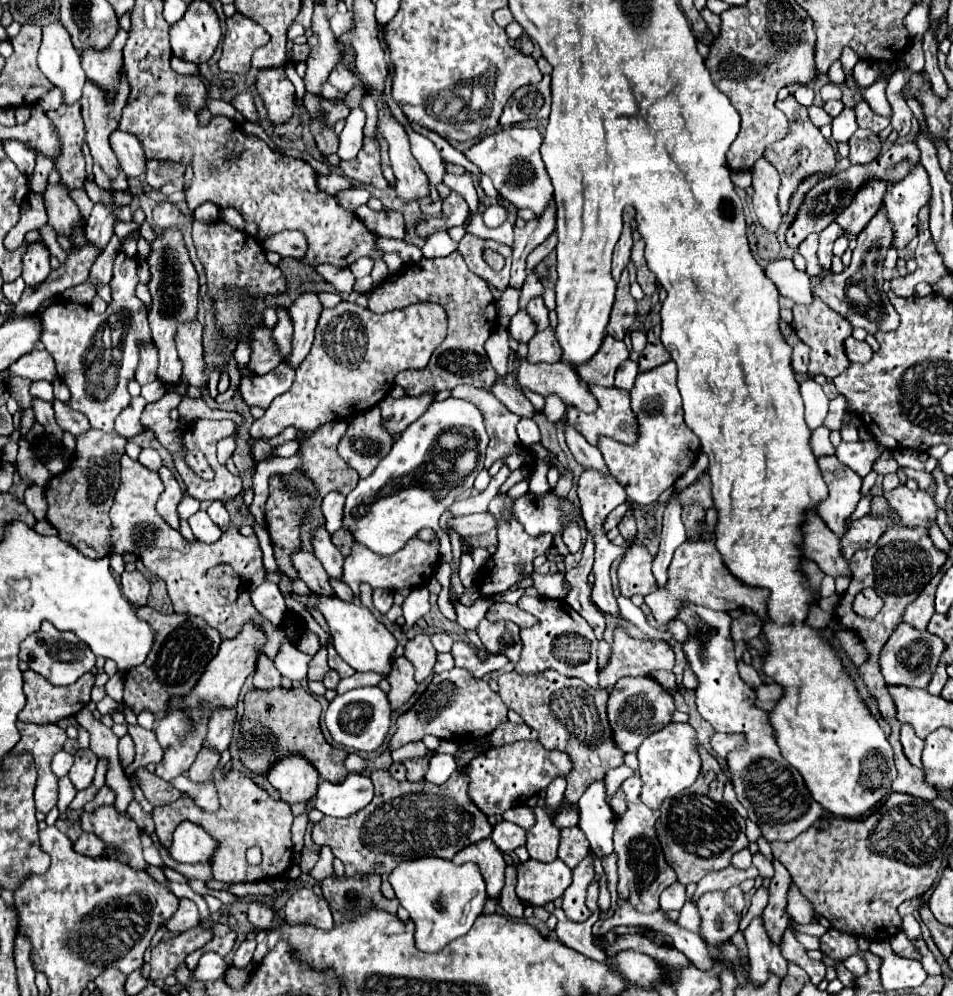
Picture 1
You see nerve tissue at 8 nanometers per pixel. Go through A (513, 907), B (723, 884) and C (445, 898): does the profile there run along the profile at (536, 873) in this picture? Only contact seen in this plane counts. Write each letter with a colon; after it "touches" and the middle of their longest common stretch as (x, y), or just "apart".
A: touches (515, 887)
B: apart
C: apart

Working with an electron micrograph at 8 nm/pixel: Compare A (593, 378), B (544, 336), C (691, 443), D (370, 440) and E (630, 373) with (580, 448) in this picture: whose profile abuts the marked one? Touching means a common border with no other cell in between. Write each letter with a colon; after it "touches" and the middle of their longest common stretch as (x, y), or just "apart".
A: apart
B: apart
C: touches (604, 460)
D: apart
E: apart

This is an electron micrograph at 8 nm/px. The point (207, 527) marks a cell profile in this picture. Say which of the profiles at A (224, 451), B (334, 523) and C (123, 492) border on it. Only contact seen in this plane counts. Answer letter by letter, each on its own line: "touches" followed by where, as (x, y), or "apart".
A: apart
B: apart
C: touches (210, 542)

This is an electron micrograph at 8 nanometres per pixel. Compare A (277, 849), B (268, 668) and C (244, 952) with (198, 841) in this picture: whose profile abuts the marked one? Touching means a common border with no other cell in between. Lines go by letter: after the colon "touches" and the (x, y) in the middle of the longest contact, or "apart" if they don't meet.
A: touches (204, 828)
B: apart
C: apart

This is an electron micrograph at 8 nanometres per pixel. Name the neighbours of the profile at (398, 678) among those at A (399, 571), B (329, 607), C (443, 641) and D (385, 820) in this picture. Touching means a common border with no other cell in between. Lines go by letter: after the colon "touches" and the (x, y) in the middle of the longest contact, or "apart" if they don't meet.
A: apart
B: touches (390, 667)
C: apart
D: apart

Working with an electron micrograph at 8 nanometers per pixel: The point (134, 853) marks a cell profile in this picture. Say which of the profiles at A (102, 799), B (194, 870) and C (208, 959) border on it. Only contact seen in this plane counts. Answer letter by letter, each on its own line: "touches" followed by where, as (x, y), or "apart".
A: touches (97, 808)
B: apart
C: apart

